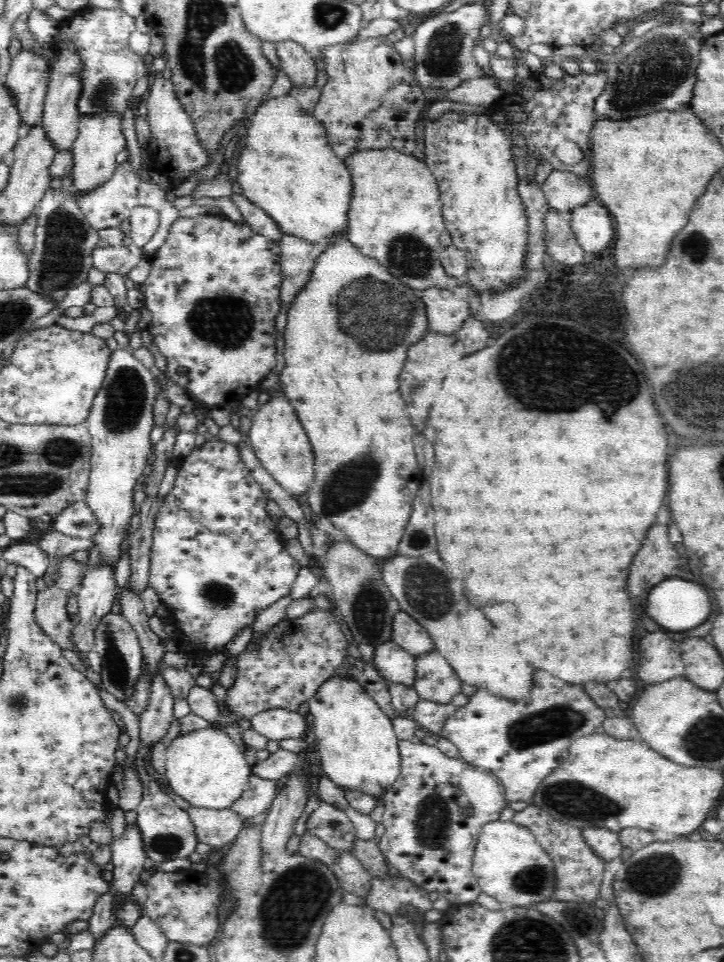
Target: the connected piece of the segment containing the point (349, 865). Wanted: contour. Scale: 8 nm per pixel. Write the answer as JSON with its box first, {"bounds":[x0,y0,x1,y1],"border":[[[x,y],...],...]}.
{"bounds":[331,852,369,900],"border":[[[345,852],[340,853],[340,860],[331,866],[344,892],[354,894],[356,900],[369,895],[369,874],[359,860]]]}

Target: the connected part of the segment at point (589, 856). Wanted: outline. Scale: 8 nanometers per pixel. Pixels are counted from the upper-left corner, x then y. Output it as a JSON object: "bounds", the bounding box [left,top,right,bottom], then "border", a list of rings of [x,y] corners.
{"bounds":[513,804,605,903],"border":[[[529,804],[522,812],[516,812],[513,821],[530,829],[535,840],[552,858],[551,862],[555,866],[555,878],[557,878],[553,894],[556,901],[594,903],[599,898],[605,862],[586,843],[581,829],[570,826],[570,823],[558,821],[534,804]]]}

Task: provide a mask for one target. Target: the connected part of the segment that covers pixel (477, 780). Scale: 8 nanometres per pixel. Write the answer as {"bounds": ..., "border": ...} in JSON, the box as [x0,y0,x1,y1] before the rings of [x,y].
{"bounds":[379,742,508,904],"border":[[[399,742],[402,755],[400,778],[381,798],[384,806],[384,834],[379,847],[386,861],[402,877],[416,883],[428,893],[437,892],[451,903],[468,904],[476,902],[482,893],[475,881],[473,870],[477,835],[483,824],[498,820],[508,801],[499,779],[482,767],[466,764],[463,758],[448,758],[436,746],[426,743]]]}

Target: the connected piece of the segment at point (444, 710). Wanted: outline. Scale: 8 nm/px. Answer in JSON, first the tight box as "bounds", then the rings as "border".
{"bounds":[410,699,457,735],"border":[[[422,699],[417,702],[417,706],[411,711],[410,716],[418,722],[421,727],[429,733],[442,735],[444,724],[448,722],[448,718],[456,714],[457,708],[452,704],[438,704]]]}

